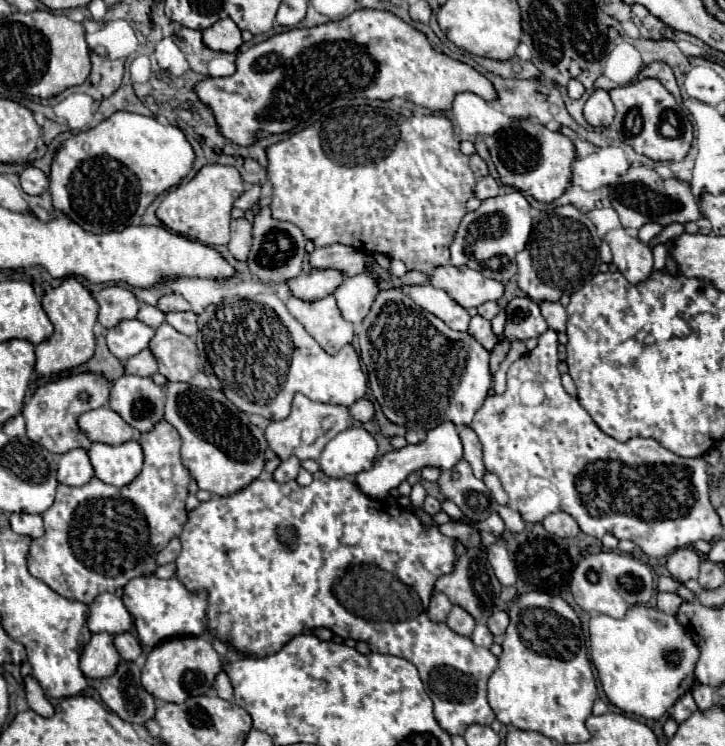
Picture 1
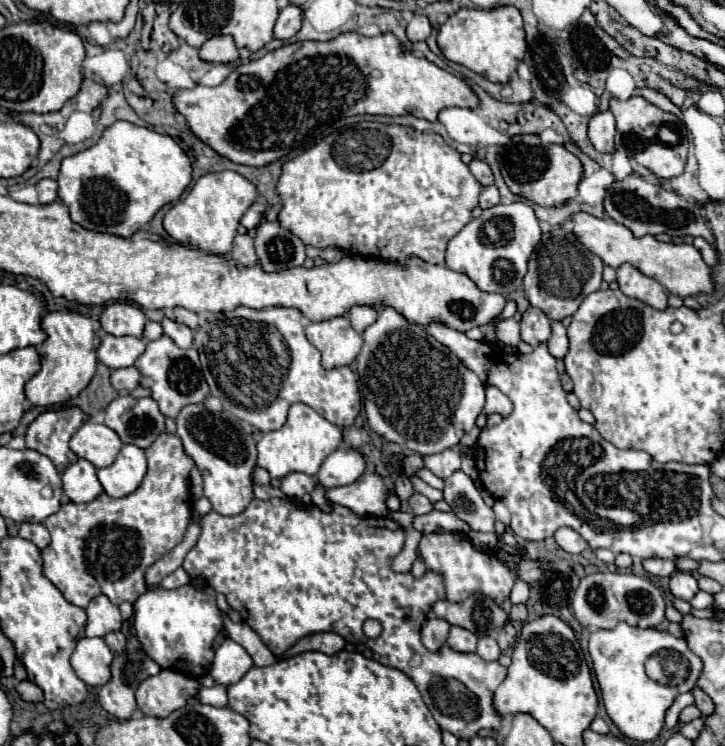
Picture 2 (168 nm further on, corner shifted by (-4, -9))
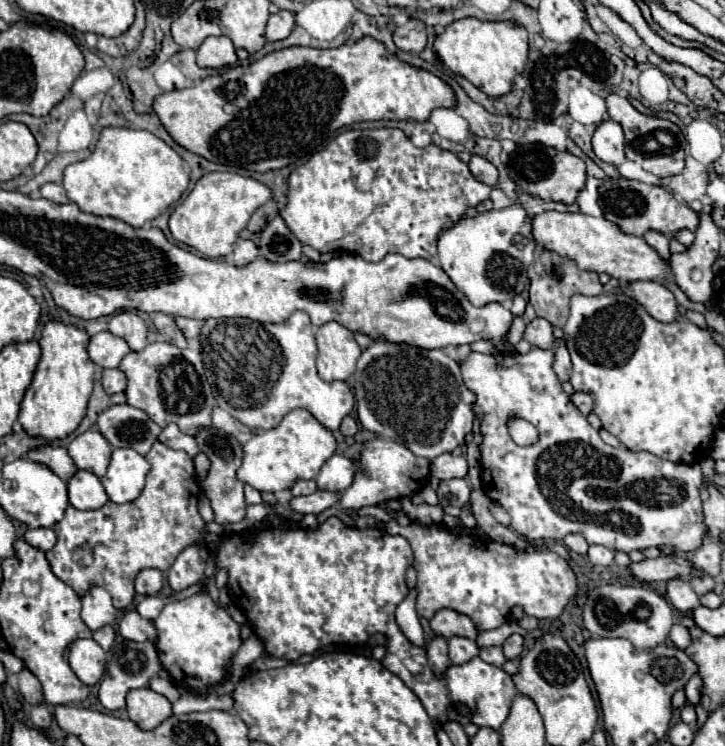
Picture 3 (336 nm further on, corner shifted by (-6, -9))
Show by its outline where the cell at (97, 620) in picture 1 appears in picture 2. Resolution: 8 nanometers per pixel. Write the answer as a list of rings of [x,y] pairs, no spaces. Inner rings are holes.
[[[105,595],[95,597],[87,607],[87,637],[105,637],[109,631],[121,631],[123,617],[117,605]]]

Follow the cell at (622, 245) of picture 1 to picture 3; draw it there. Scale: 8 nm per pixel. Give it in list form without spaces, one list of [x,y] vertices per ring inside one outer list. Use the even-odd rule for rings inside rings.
[[[657,281],[629,283],[623,289],[623,293],[627,297],[635,299],[637,303],[641,303],[645,307],[645,311],[661,323],[673,323],[679,319],[679,309],[677,309],[677,301],[675,301],[673,293]]]

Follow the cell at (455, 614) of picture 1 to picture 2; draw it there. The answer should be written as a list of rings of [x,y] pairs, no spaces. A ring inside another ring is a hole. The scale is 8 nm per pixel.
[[[453,625],[449,631],[449,639],[447,645],[455,651],[463,651],[463,653],[471,653],[477,647],[477,635],[473,635],[471,631]]]

